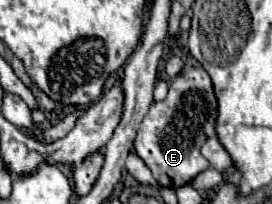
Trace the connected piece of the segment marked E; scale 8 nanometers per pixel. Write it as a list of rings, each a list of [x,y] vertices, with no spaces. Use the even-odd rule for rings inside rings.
[[[186,68],[178,74],[170,86],[168,96],[162,102],[154,102],[144,116],[138,136],[134,140],[136,154],[152,170],[154,178],[162,186],[178,188],[188,184],[196,174],[210,168],[206,158],[200,154],[206,138],[214,136],[214,124],[218,118],[218,104],[212,90],[212,80],[204,68]]]

